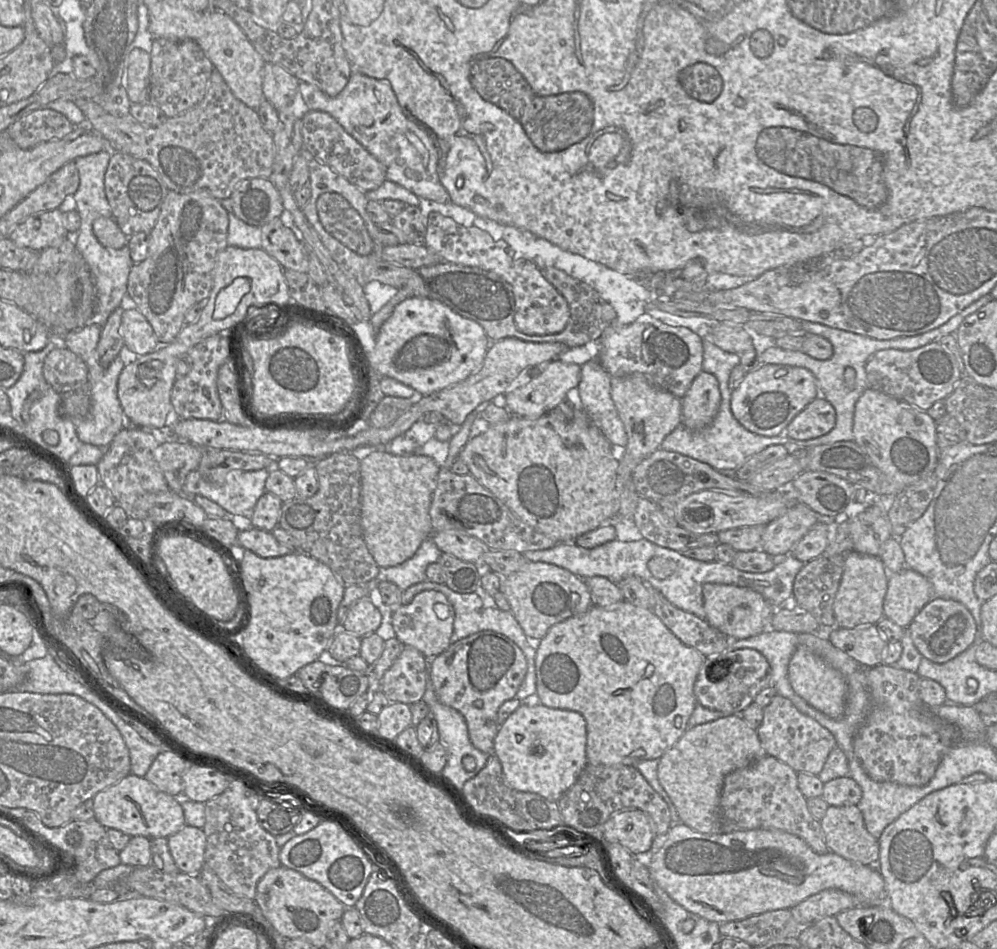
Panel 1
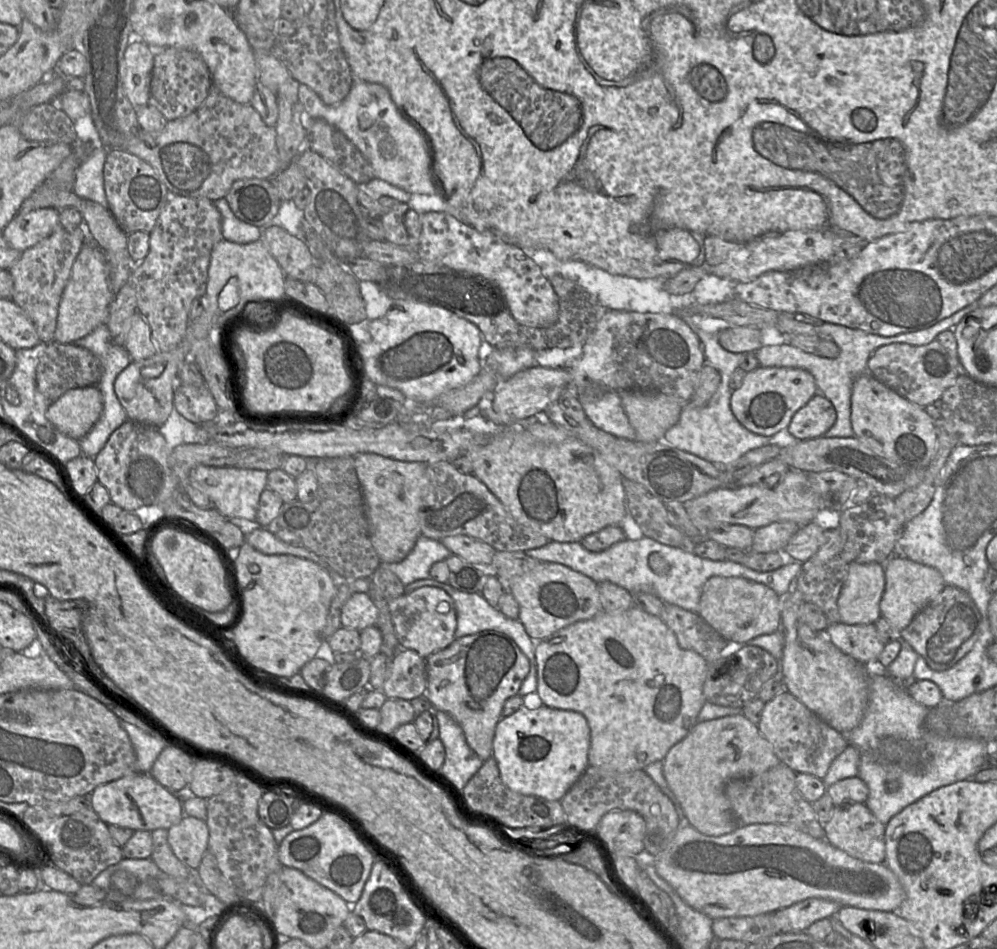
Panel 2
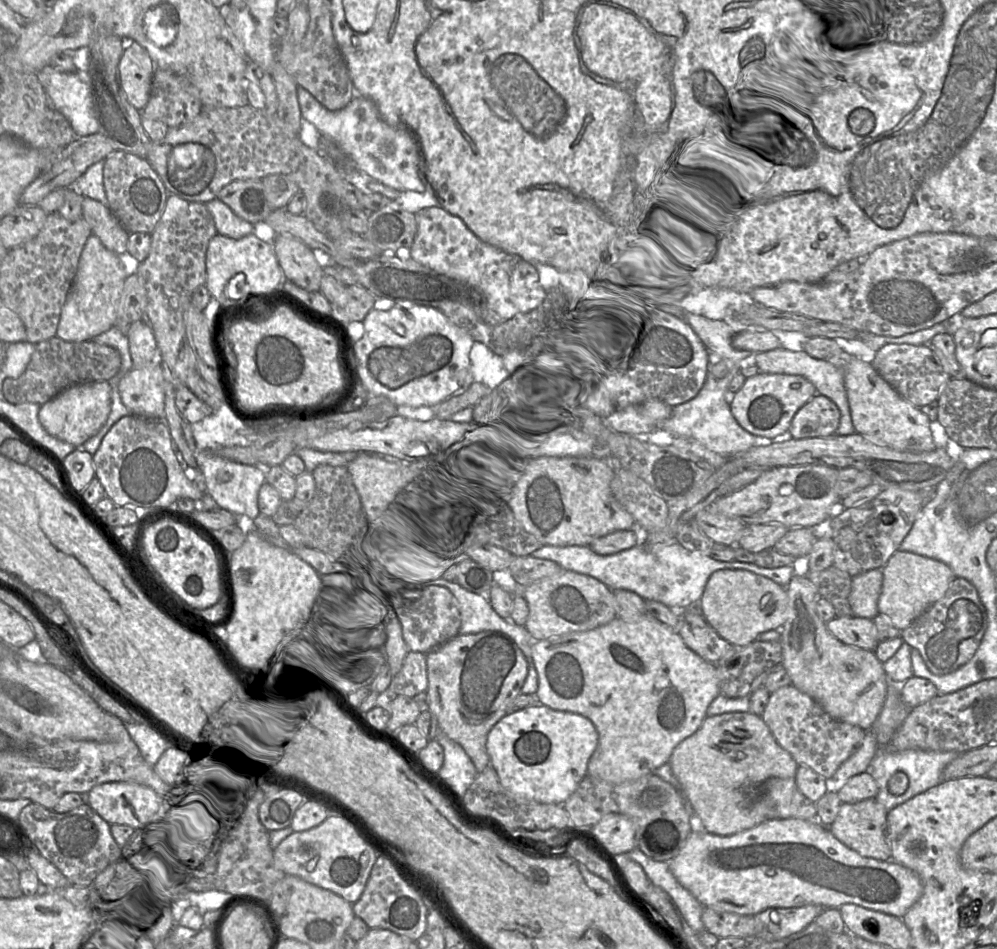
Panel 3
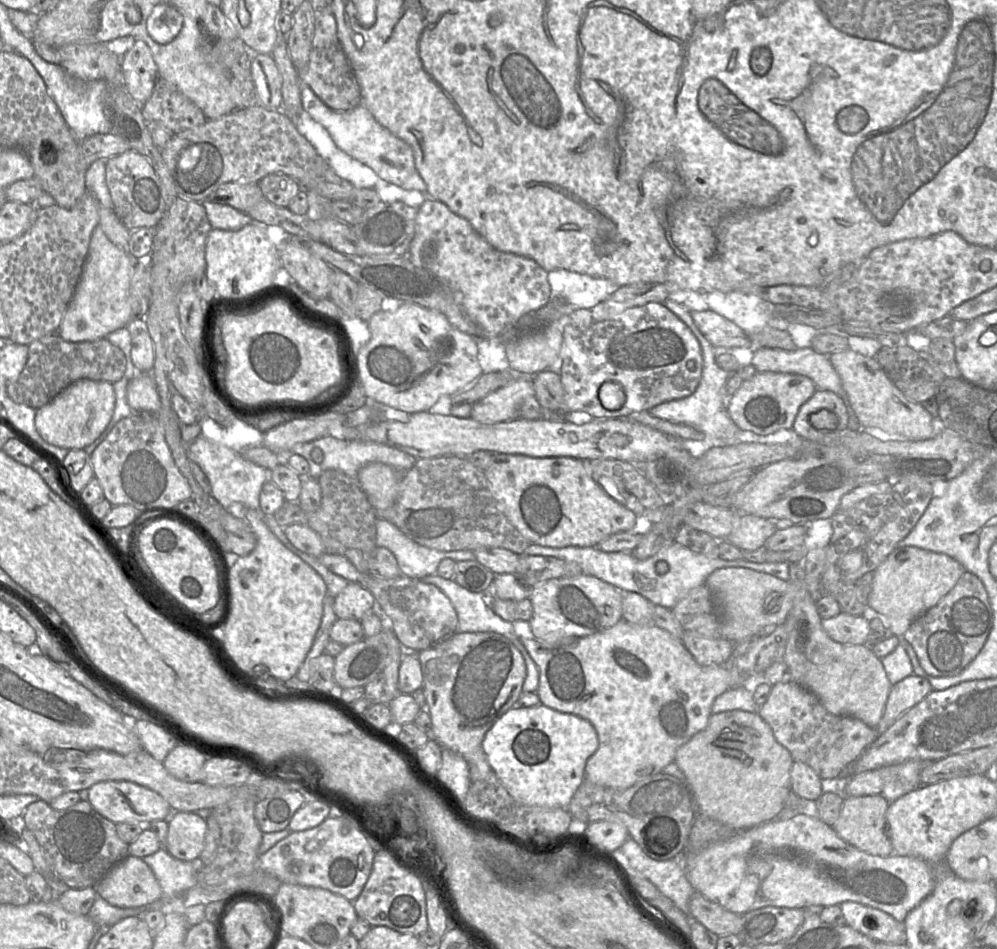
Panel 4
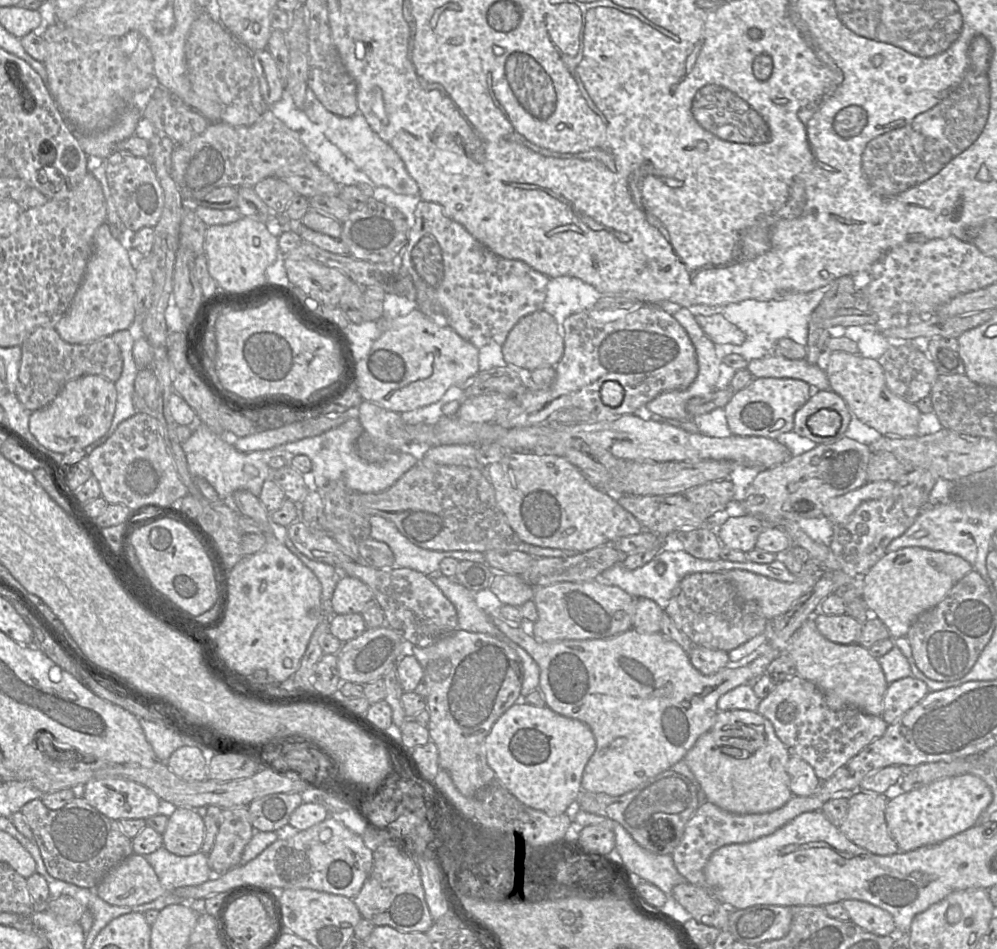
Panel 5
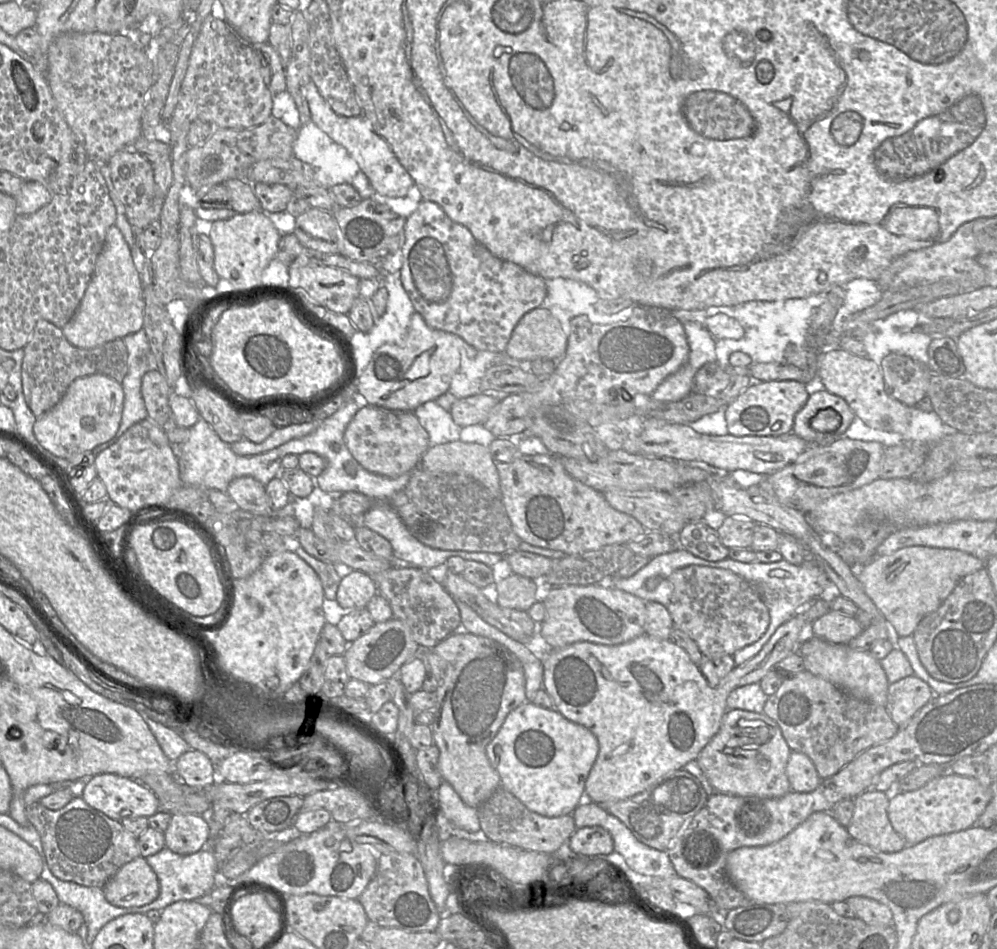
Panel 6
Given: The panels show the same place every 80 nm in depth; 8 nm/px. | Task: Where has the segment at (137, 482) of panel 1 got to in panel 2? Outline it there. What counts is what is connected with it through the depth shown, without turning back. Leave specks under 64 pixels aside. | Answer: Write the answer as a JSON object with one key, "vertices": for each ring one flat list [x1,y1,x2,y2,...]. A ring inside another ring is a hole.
{"vertices":[[126,420,109,436,102,450,93,458,97,480,108,490,110,502,126,512,133,512,139,507,164,502,174,494,177,477,168,464,170,448,158,427]]}

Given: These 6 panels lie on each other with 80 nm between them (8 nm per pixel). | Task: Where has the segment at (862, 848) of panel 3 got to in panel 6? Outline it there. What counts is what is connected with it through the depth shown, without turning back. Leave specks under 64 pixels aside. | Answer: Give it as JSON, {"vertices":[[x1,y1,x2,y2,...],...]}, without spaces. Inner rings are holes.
{"vertices":[[866,790,854,798,854,812,846,826,860,843,879,852,895,853,906,847,905,840,891,825,887,810,889,799,884,792]]}

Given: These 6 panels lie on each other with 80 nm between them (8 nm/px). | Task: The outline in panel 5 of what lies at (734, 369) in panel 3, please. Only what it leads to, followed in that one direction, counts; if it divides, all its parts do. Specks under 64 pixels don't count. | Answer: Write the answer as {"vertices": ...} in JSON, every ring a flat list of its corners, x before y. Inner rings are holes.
{"vertices":[[721,314,697,315,696,320,715,344,741,345,745,341,745,333]]}

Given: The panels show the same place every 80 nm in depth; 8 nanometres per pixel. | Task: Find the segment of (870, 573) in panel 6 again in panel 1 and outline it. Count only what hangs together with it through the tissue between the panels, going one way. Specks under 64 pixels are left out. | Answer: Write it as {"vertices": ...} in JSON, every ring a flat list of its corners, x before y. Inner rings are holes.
{"vertices":[[905,567,900,572,889,574,888,588,883,603,884,617,900,627,907,628,917,613,933,599,935,599,934,589,930,581,922,574]]}

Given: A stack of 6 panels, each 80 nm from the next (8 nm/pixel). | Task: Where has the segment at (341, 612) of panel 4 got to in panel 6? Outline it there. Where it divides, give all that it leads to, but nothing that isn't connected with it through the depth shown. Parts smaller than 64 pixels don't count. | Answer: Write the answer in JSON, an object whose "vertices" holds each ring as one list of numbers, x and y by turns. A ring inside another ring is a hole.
{"vertices":[[343,570,336,600,347,609,360,609,377,594,377,585,369,574,360,570]]}

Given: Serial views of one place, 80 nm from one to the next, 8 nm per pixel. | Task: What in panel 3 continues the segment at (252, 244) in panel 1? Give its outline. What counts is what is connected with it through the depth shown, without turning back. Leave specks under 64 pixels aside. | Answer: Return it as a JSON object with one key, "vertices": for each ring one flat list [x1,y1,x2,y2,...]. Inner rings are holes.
{"vertices":[[218,199,204,203,211,214,217,233,232,239,240,239,254,232,254,225,237,216]]}

